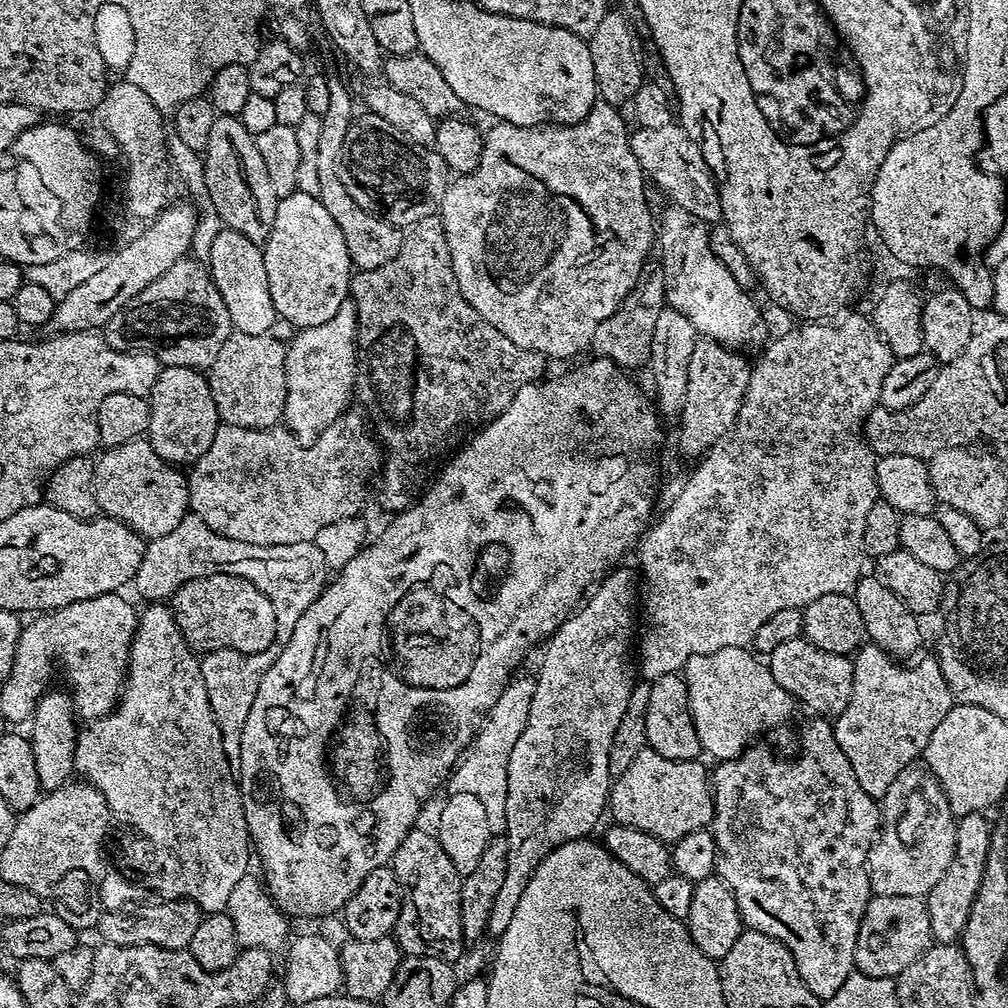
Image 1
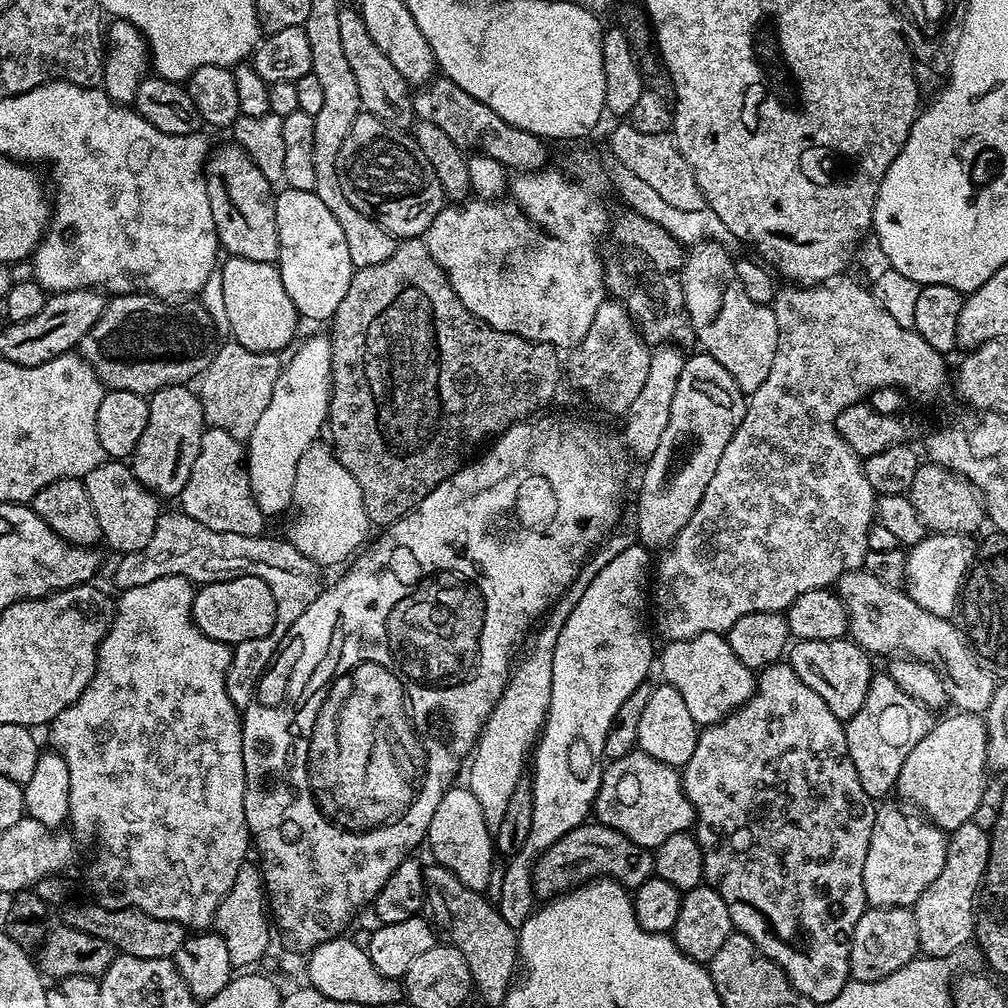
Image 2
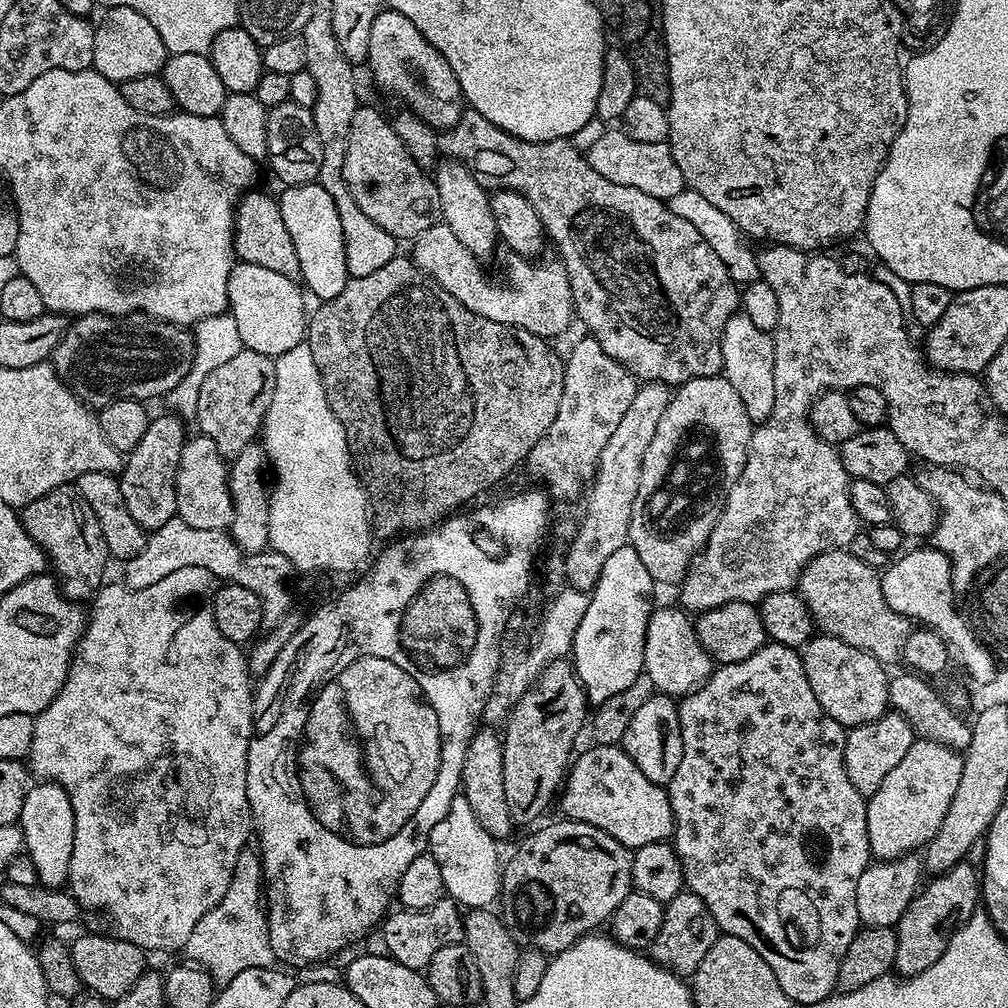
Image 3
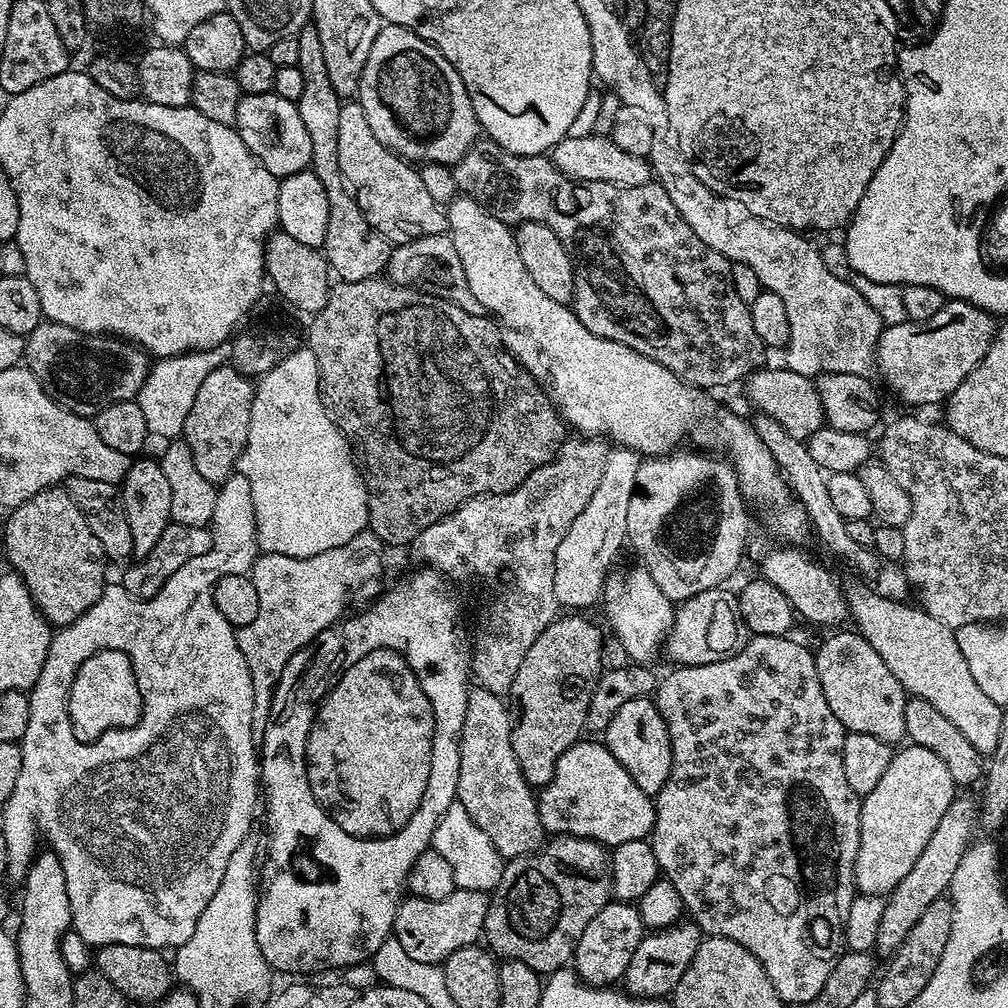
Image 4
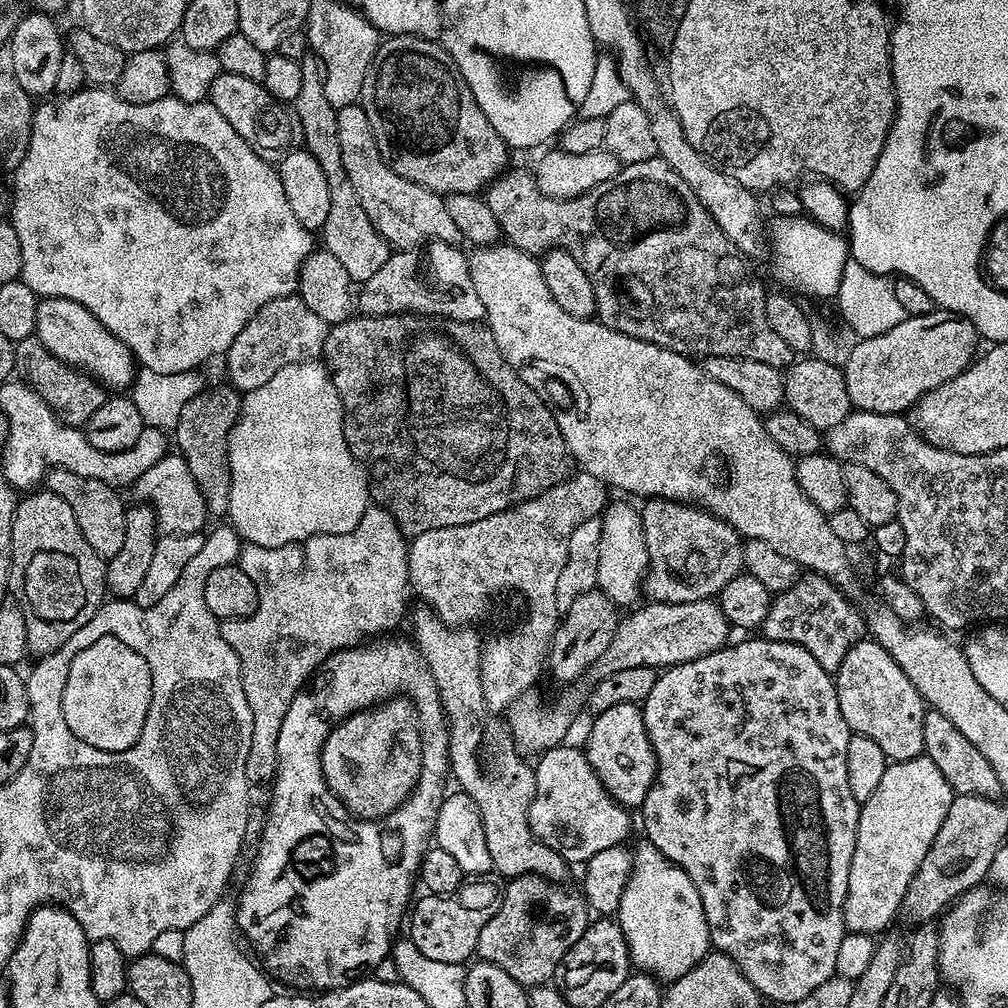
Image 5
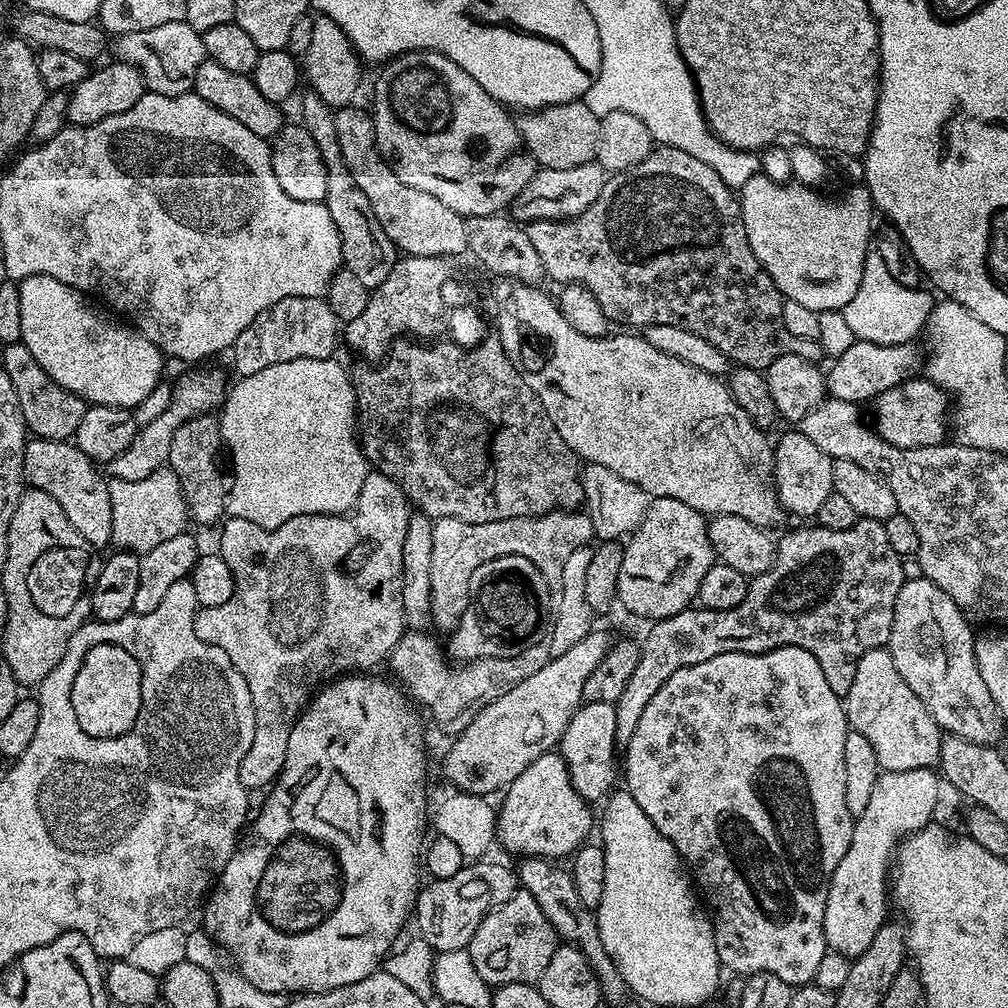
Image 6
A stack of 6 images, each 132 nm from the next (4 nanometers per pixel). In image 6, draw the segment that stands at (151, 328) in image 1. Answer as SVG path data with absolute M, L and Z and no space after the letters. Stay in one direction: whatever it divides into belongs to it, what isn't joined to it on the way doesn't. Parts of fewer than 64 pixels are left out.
M23 342L19 344L5 344L4 364L2 371L14 382L14 390L18 390L18 402L22 406L22 418L26 422L29 433L33 437L42 440L67 440L71 441L75 437L82 418L86 418L86 410L89 405L78 394L58 386L42 366L30 354L30 350Z

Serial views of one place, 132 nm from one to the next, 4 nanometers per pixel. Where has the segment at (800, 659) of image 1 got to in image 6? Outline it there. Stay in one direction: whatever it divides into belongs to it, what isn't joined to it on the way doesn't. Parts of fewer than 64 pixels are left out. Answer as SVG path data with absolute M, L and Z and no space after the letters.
M887 647L862 654L854 670L854 682L843 701L849 729L870 741L883 771L935 769L939 765L942 729L934 722L930 710L922 706L922 698L906 686L906 678L898 674Z

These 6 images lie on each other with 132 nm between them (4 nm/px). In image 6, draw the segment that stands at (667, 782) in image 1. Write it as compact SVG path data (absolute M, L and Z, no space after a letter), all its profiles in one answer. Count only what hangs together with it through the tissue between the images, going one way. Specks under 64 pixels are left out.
M559 751L543 752L514 782L510 782L507 788L503 789L502 797L504 801L498 804L496 813L496 839L499 847L504 847L506 851L513 852L516 858L560 858L556 856L571 857L581 844L589 839L588 836L594 832L594 812L590 809L589 801L584 800L574 790L570 782L568 767Z

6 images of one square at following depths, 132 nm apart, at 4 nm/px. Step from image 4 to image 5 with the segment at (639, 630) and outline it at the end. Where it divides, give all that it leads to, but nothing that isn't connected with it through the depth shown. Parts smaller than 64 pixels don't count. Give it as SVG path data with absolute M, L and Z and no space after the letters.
M616 499L605 507L599 517L602 538L598 538L596 588L607 594L613 604L632 606L641 599L639 596L642 596L642 581L648 571L648 547L640 517L640 508L637 505L627 504L627 502L632 503L627 499Z

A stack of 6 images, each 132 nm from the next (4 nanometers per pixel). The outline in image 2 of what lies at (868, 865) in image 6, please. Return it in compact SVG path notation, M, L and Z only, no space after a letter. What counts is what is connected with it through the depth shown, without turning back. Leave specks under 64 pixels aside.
M953 711L953 716L945 720L937 719L930 734L910 750L906 762L902 762L902 774L898 774L895 791L901 792L913 809L919 810L927 819L945 834L953 832L958 826L969 823L984 800L984 791L988 788L990 769L987 762L987 726L985 717L974 712Z

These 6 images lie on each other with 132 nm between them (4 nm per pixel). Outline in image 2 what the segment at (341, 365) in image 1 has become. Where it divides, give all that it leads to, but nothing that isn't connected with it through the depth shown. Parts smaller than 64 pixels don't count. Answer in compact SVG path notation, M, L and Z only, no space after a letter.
M327 335L312 336L296 354L283 365L278 382L274 386L274 394L270 394L270 402L266 406L265 412L262 413L262 418L258 418L258 423L254 425L254 430L248 435L246 441L246 463L248 466L248 481L250 482L250 490L254 502L258 502L258 510L264 512L265 517L272 518L279 512L284 512L289 507L293 507L294 501L292 495L294 494L294 486L296 485L296 475L298 474L298 462L302 458L302 454L306 454L306 450L312 444L317 443L321 439L320 431L325 431L328 422L328 404L332 401L332 341Z

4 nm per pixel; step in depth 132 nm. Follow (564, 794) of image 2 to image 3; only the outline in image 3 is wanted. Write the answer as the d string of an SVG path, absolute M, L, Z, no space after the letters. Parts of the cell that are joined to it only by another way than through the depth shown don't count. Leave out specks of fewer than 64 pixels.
M631 543L618 546L606 558L598 582L590 589L589 606L574 634L570 653L570 663L576 669L589 705L595 706L614 698L614 694L622 694L643 673L646 626L654 611L652 588L650 570L646 570Z

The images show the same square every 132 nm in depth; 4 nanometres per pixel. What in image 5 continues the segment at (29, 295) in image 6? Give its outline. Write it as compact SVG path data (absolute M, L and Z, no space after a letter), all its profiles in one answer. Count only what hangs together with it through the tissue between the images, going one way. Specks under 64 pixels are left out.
M61 296L43 297L38 306L36 335L48 350L62 362L72 364L81 372L96 377L112 390L124 390L133 383L138 371L138 361L121 340L106 328L86 306Z

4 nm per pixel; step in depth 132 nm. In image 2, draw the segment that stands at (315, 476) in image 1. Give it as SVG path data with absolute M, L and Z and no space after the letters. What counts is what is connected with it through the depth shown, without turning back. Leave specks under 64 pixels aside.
M205 427L198 458L194 458L194 470L190 470L190 478L180 491L178 503L194 522L202 522L202 526L210 530L247 536L259 536L265 531L266 517L258 510L258 502L254 502L250 490L245 445L226 434L226 430Z

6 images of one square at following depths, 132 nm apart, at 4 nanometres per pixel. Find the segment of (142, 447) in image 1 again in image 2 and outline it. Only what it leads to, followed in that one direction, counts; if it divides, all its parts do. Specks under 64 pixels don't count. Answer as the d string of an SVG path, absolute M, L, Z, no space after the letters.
M105 459L103 464L94 466L90 474L82 477L86 494L90 494L90 506L98 514L98 526L103 543L109 544L116 554L137 552L150 542L154 526L162 511L161 497L152 492L134 475L131 467L123 460Z

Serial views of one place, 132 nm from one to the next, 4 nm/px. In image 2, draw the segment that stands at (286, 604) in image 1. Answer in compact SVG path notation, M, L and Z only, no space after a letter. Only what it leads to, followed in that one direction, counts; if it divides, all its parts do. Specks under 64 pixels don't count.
M183 510L175 511L161 511L158 526L154 526L154 535L151 536L150 542L146 542L146 546L142 546L142 550L123 553L117 559L120 560L116 564L117 589L146 586L146 582L154 582L154 578L167 578L168 576L179 576L185 581L193 580L193 585L196 586L213 584L219 580L229 580L235 576L262 578L266 582L266 586L270 586L270 594L274 594L276 625L271 634L264 636L261 640L251 640L235 645L232 648L230 670L226 674L226 694L230 694L230 702L234 702L236 708L243 710L257 699L256 687L259 686L264 671L273 667L290 626L294 626L294 622L298 622L298 618L302 618L306 606L310 606L310 602L314 602L314 598L318 598L318 594L322 590L322 583L320 584L321 565L314 563L310 558L306 558L306 554L298 551L287 539L271 540L268 534L259 536L226 534L218 530L210 530L206 526L202 526L202 522L194 522L194 518L190 518Z

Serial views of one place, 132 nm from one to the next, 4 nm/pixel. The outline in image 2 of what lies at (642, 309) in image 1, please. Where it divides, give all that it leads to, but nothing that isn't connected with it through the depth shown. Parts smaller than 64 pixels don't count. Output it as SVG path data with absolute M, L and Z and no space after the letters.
M605 299L602 306L598 306L598 314L594 314L594 322L590 322L590 330L586 330L586 338L571 349L566 360L566 376L572 379L572 384L580 392L585 392L594 403L608 412L627 413L628 408L638 398L642 385L646 382L646 373L650 370L650 358L652 353L636 324L630 318L630 314L624 309L624 305L611 299Z

